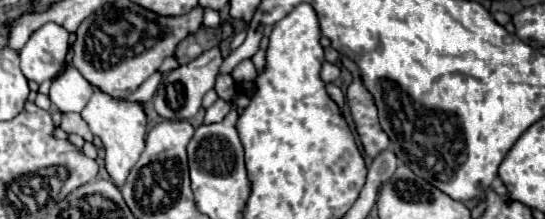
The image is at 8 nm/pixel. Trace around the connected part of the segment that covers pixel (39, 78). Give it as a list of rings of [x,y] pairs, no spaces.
[[[55,22],[43,24],[39,30],[31,34],[29,42],[19,52],[21,70],[25,78],[37,84],[51,80],[59,72],[67,48],[69,48],[69,32]]]

